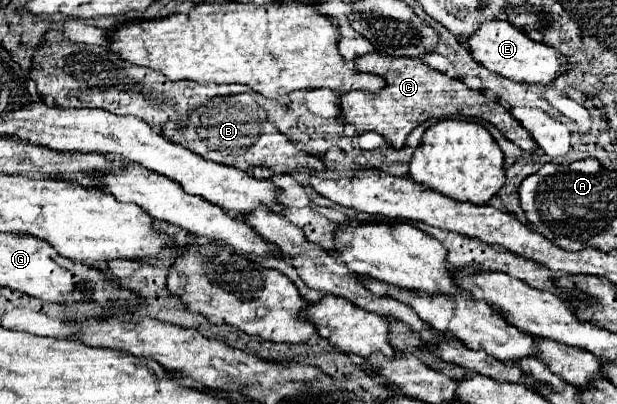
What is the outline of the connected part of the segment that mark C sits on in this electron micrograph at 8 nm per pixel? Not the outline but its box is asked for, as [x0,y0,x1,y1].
[339,53,537,153]

